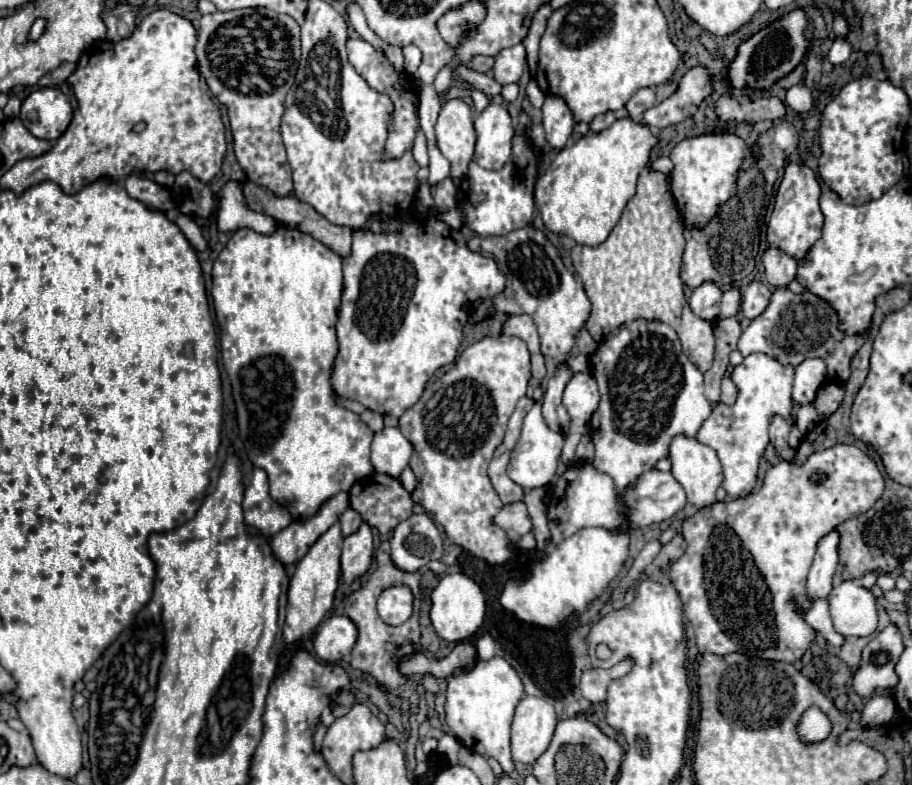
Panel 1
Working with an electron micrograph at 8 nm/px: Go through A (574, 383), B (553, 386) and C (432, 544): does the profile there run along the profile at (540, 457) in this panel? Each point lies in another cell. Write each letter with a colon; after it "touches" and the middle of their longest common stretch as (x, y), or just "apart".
A: touches (562, 447)
B: touches (546, 423)
C: apart

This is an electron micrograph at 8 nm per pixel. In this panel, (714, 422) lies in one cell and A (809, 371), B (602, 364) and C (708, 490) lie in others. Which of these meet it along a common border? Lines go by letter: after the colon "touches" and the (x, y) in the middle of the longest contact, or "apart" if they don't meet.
A: touches (792, 387)
B: touches (704, 421)
C: touches (716, 456)

